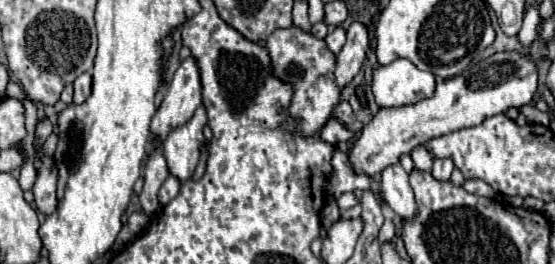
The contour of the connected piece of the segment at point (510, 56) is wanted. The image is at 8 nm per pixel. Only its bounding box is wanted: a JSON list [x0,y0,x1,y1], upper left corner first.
[350,50,538,174]

